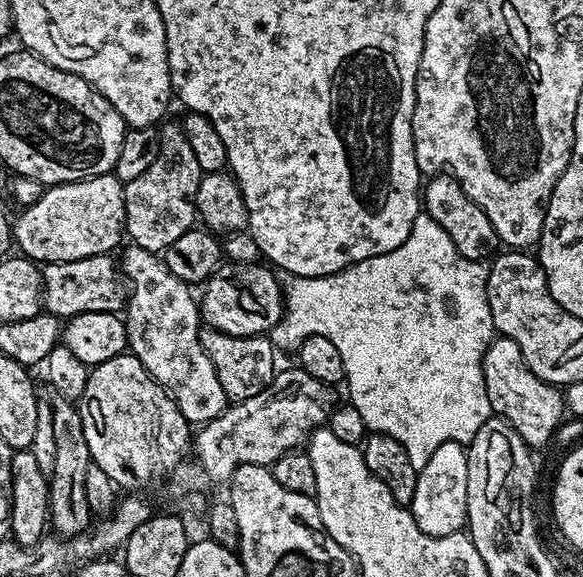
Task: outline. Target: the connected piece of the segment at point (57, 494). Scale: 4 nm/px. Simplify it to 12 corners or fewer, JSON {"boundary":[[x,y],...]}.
{"boundary":[[54,394],[49,517],[58,536],[90,526],[83,417]]}

